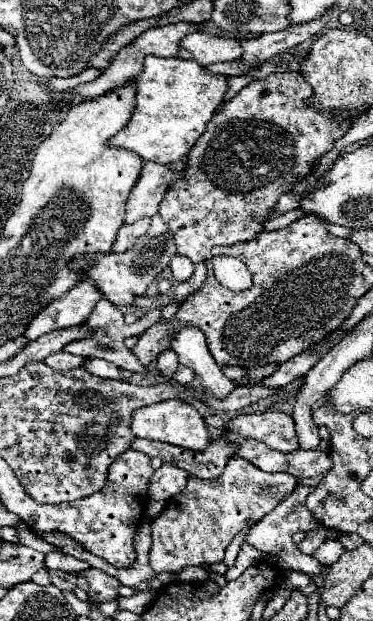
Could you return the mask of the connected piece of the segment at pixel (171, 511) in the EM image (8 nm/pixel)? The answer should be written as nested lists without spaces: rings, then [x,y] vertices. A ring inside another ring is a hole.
[[[231,459],[217,479],[205,481],[189,477],[187,487],[175,495],[163,515],[151,523],[151,569],[155,573],[179,573],[187,565],[213,565],[223,561],[227,545],[247,521],[263,519],[295,487],[295,477],[287,473],[263,473],[245,459]]]

